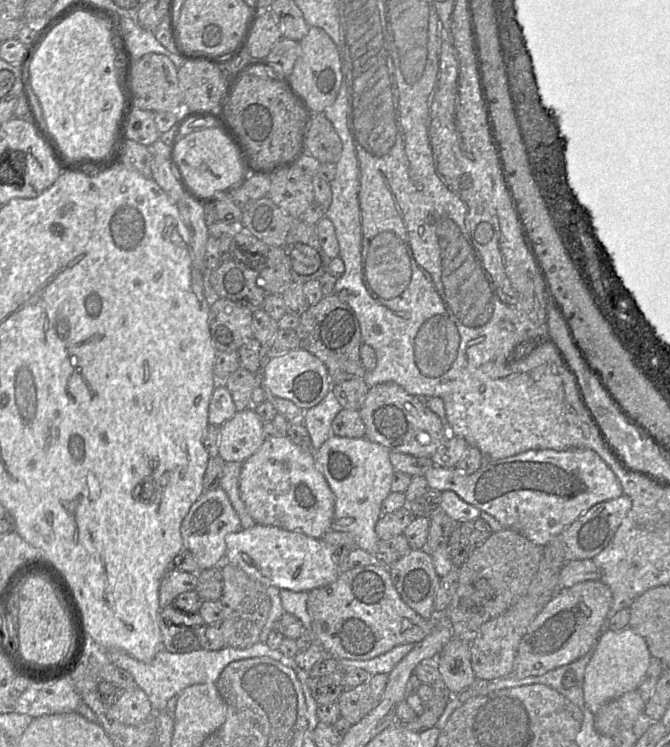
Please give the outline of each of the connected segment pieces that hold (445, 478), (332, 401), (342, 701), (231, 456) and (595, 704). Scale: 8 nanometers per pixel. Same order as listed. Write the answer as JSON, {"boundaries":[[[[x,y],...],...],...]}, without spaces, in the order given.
{"boundaries":[[[[585,448],[530,450],[513,457],[493,460],[470,475],[460,472],[457,467],[432,466],[423,477],[430,490],[454,492],[468,504],[494,517],[505,529],[516,531],[541,547],[549,544],[593,506],[623,495],[622,486],[613,471],[596,453]]],[[[330,390],[320,403],[304,411],[304,425],[311,439],[312,451],[317,451],[333,435],[332,422],[341,409],[341,404]]],[[[367,683],[351,690],[345,690],[339,697],[337,704],[340,716],[352,725],[361,721],[375,707]]],[[[253,408],[237,411],[220,427],[218,456],[225,462],[243,463],[263,444],[263,423]]],[[[629,627],[620,631],[604,629],[586,667],[582,686],[585,704],[593,715],[611,700],[637,690],[651,659],[652,656],[645,640]]]]}

